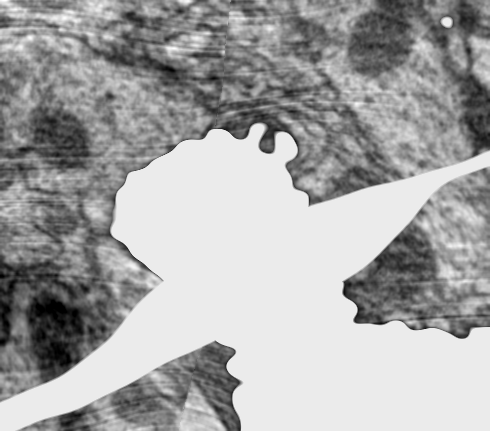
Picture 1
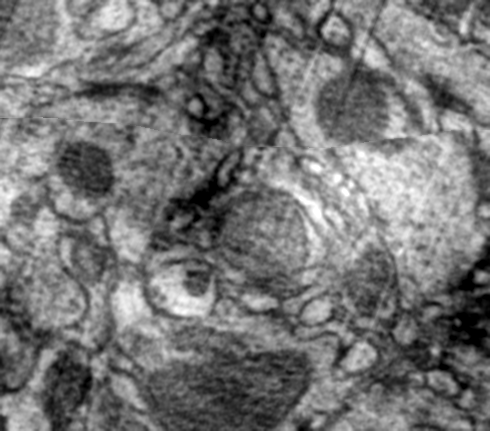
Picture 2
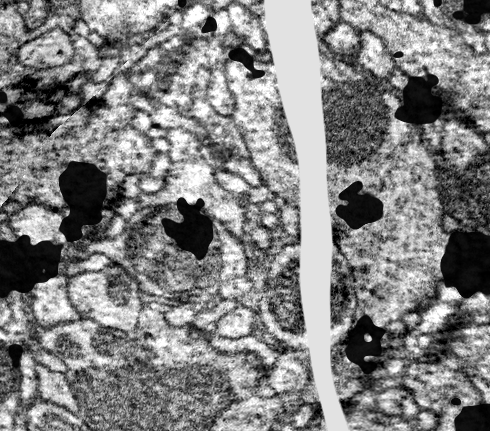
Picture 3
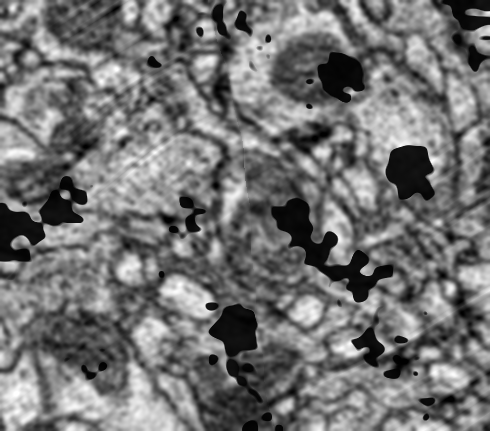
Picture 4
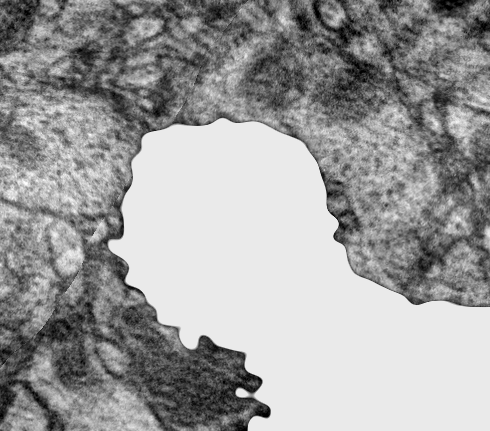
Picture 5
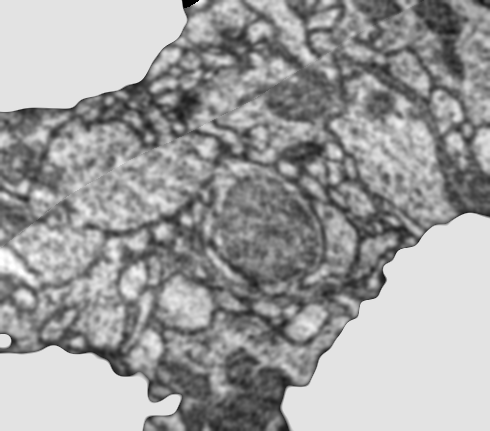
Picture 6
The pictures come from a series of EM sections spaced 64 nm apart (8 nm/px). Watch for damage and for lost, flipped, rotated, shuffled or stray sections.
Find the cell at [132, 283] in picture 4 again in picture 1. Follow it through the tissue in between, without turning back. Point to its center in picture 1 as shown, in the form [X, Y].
[102, 210]

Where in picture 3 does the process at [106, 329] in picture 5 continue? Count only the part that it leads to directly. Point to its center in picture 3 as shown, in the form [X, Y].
[46, 360]

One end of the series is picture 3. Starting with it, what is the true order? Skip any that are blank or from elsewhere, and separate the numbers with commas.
3, 2, 1, 5, 6, 4

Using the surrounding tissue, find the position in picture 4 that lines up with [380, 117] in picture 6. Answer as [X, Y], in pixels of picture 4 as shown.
[394, 100]

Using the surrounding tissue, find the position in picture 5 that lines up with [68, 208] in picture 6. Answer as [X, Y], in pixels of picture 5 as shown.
[4, 179]

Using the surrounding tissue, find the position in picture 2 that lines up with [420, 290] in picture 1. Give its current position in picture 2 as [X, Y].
[382, 298]

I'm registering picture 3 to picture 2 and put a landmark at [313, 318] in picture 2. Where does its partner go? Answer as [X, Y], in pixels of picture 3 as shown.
[229, 334]

